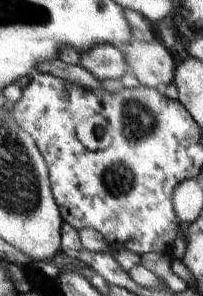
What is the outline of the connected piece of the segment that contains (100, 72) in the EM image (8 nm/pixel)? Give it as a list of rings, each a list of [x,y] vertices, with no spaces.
[[[110,44],[93,45],[90,50],[81,51],[79,58],[79,64],[97,80],[120,80],[123,75],[130,72],[123,53]]]

